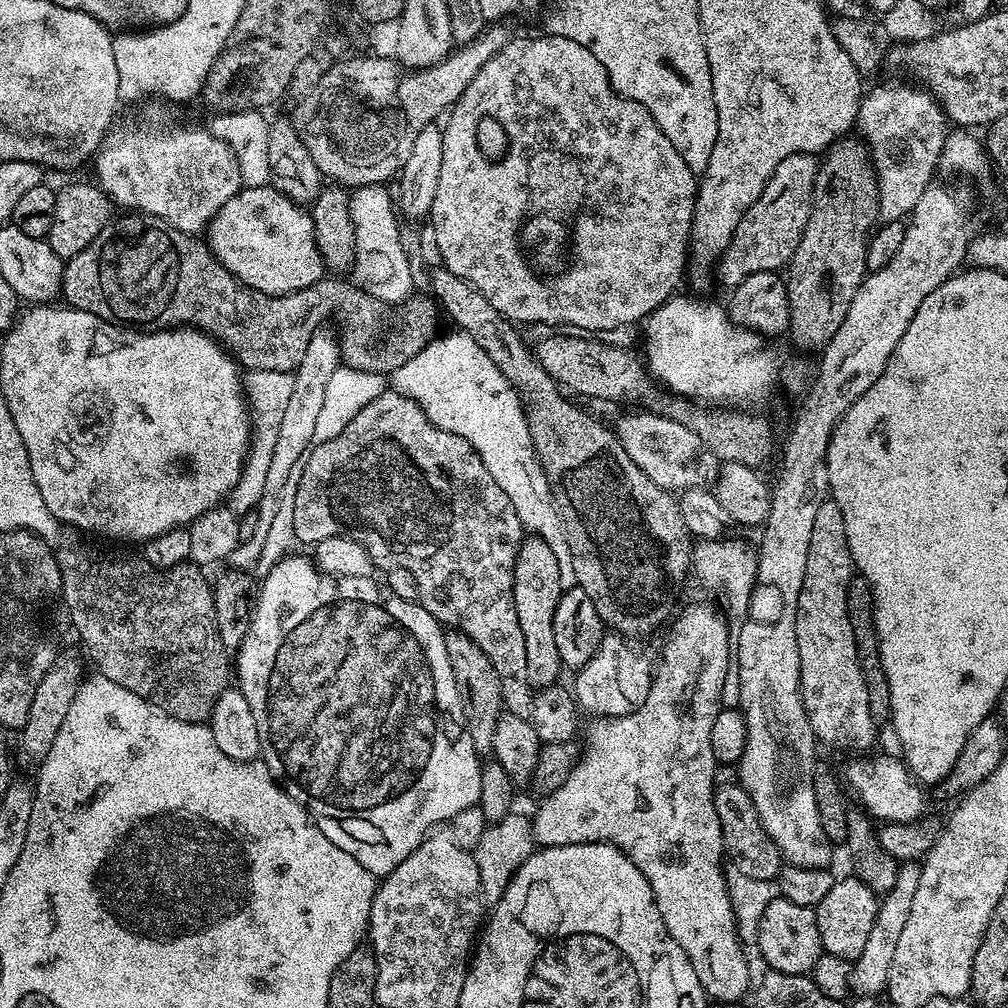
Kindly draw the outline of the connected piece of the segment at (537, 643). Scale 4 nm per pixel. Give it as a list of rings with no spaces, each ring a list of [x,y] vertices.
[[[525,535],[520,542],[520,553],[516,556],[514,574],[514,610],[518,614],[518,626],[522,626],[522,638],[526,638],[526,678],[530,678],[533,689],[551,688],[562,673],[558,646],[554,642],[554,610],[560,601],[560,571],[554,550],[540,536]]]

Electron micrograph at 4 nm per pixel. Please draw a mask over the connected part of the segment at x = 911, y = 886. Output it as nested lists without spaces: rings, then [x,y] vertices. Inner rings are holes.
[[[916,862],[900,864],[898,878],[888,893],[883,895],[876,909],[874,930],[870,930],[870,939],[866,942],[866,950],[852,965],[852,991],[855,996],[876,996],[885,991],[890,978],[890,962],[894,962],[894,949],[898,946],[898,938],[906,926],[906,918],[910,914],[910,905],[914,902],[914,894],[918,890],[918,878],[921,865]]]

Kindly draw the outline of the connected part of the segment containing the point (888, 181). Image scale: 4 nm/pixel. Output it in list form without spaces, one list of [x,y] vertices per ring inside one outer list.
[[[923,87],[872,88],[863,93],[860,101],[858,128],[864,131],[863,139],[870,149],[871,159],[878,169],[879,211],[888,220],[904,220],[918,206],[918,198],[933,183],[932,176],[941,167],[940,155],[950,131],[948,113],[939,100]]]

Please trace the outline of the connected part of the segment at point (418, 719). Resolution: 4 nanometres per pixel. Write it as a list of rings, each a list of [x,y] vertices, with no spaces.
[[[289,554],[285,556],[283,560],[279,560],[271,571],[263,577],[264,585],[260,588],[260,597],[257,595],[254,600],[252,625],[242,642],[240,651],[235,653],[234,656],[234,676],[235,679],[236,676],[240,679],[238,681],[239,690],[246,698],[246,702],[250,702],[250,710],[254,710],[254,722],[258,725],[258,738],[260,739],[260,756],[262,757],[262,761],[264,760],[263,767],[272,773],[272,779],[279,783],[287,796],[294,798],[294,802],[302,805],[304,811],[312,817],[312,820],[318,826],[318,830],[322,830],[322,834],[326,834],[326,838],[330,838],[330,842],[334,842],[334,846],[338,846],[342,850],[346,850],[346,854],[358,858],[358,862],[362,862],[362,866],[366,870],[370,870],[373,876],[383,878],[391,874],[399,864],[406,862],[406,858],[410,858],[410,854],[414,854],[414,850],[422,843],[424,837],[429,832],[433,831],[437,826],[443,825],[445,822],[452,821],[462,810],[477,807],[482,785],[482,778],[480,777],[482,769],[481,757],[478,755],[474,742],[470,738],[467,726],[464,725],[464,707],[460,701],[460,691],[454,682],[454,670],[450,668],[450,658],[446,654],[448,640],[446,639],[446,635],[444,636],[445,629],[426,611],[423,604],[398,598],[398,594],[394,594],[383,583],[375,584],[372,581],[374,579],[368,576],[354,578],[353,576],[330,576],[322,574],[309,557],[307,560],[304,556],[296,555]]]

